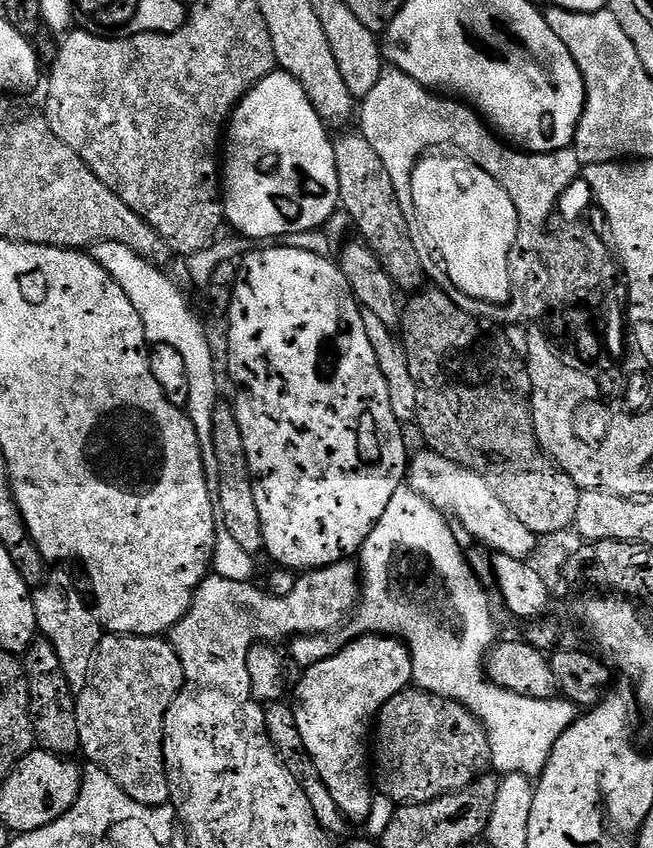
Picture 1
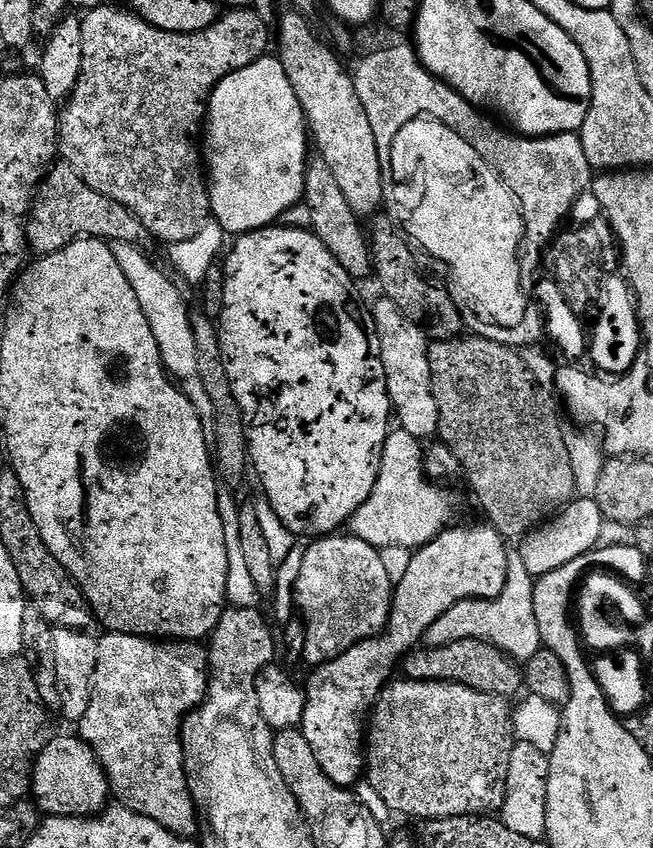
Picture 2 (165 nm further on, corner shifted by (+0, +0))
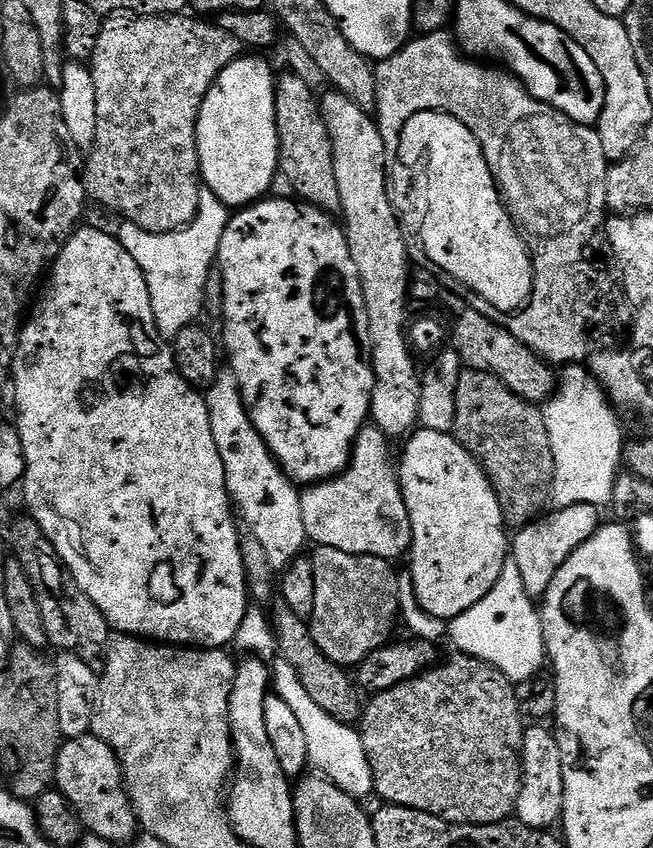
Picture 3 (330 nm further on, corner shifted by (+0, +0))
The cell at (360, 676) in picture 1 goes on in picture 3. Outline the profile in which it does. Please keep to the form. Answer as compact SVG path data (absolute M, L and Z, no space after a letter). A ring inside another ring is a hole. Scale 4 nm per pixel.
M417 427L403 444L404 453L398 456L398 471L400 489L412 523L412 585L426 614L451 622L458 614L470 610L470 606L482 602L482 598L490 594L502 574L504 564L510 559L510 536L506 531L502 506L482 466L457 442L452 432Z

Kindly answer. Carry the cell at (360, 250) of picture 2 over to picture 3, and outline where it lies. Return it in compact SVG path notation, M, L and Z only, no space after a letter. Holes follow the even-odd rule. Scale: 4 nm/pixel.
M284 74L276 81L276 125L280 139L280 172L286 174L294 185L297 197L303 203L320 208L329 214L342 213L342 194L338 194L338 178L334 175L334 150L330 134L326 130L324 115L320 112L317 93L302 78Z

